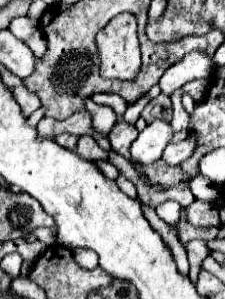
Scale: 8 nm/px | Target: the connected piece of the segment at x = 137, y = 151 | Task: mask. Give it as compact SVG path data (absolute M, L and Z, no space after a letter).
M158 118L158 120L150 122L138 134L138 138L132 142L130 154L140 164L152 164L152 162L156 162L162 156L164 148L170 144L172 136L174 136L174 132L172 132L170 122Z

